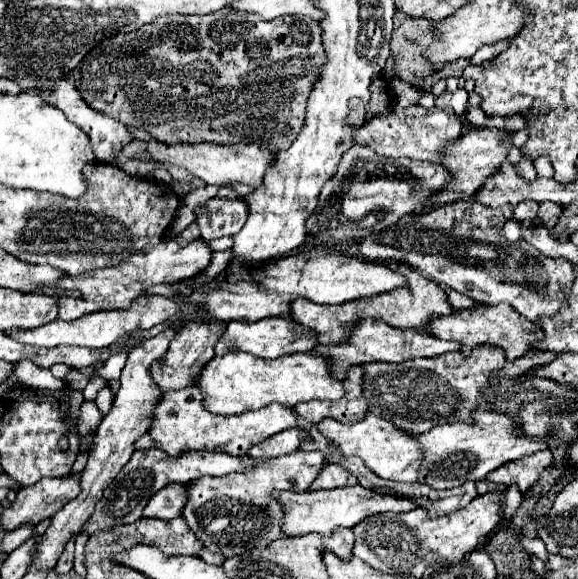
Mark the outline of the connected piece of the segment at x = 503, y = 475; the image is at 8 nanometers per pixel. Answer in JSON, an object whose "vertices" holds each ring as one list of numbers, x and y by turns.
{"vertices":[[539,451,527,457,521,457,513,463,507,463,505,467,499,467,497,471,493,471,493,475,487,475,487,479,491,483,503,483,503,485,517,485,523,493,529,491,541,477,541,473,551,467,553,463,553,453,547,451]]}

